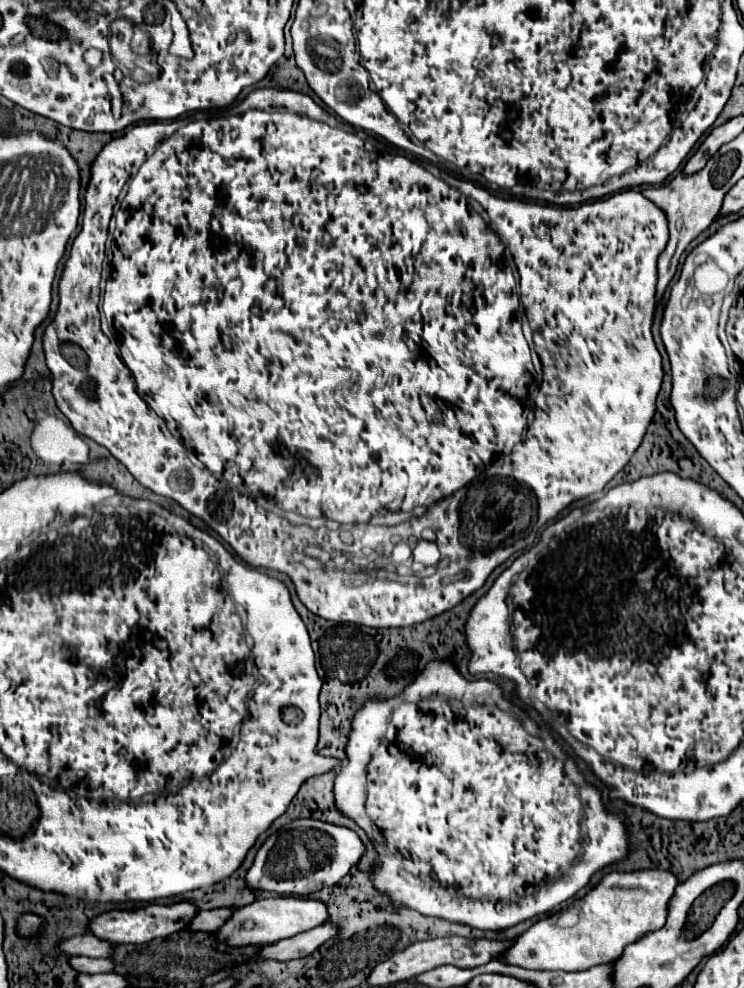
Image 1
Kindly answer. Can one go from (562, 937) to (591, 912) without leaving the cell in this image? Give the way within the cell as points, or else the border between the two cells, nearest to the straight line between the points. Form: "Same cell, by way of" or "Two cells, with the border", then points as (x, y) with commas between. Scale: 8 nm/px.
Same cell, by way of (571, 933)

